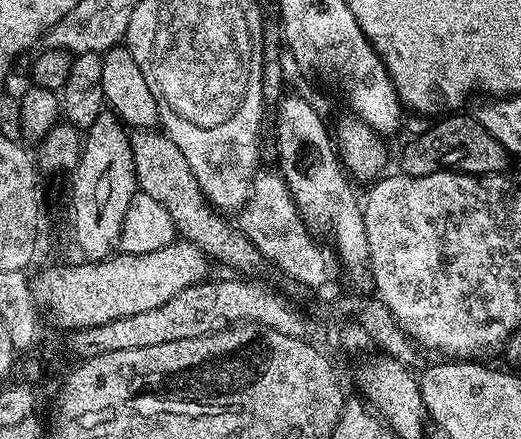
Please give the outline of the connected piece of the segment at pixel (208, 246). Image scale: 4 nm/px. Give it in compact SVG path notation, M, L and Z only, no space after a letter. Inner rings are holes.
M132 129L129 134L133 164L135 165L135 181L142 193L153 196L165 208L175 221L176 231L186 241L194 242L203 249L204 254L212 259L220 258L239 270L251 270L261 262L258 250L251 239L243 233L242 229L230 226L226 217L220 216L210 202L204 198L197 180L193 176L193 168L189 168L189 160L181 156L181 148L173 144L169 135L158 129L149 130ZM215 257L215 258L214 258Z

